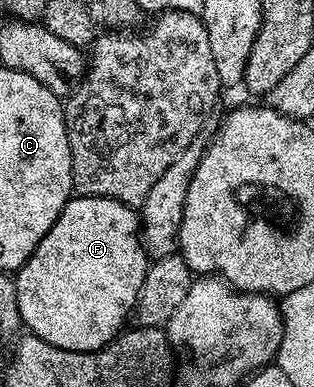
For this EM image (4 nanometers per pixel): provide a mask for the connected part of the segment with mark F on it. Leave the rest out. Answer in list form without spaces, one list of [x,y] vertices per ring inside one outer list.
[[[75,195],[64,206],[64,210],[60,210],[60,218],[56,218],[56,222],[52,222],[52,230],[48,230],[48,234],[44,234],[40,246],[36,246],[36,250],[30,255],[28,262],[24,262],[24,266],[16,273],[16,302],[20,306],[23,325],[33,335],[39,336],[44,342],[57,348],[73,352],[97,352],[98,349],[105,348],[106,345],[112,343],[115,336],[127,327],[126,319],[128,321],[131,319],[134,304],[138,301],[140,294],[140,286],[144,286],[147,267],[148,257],[146,247],[142,244],[142,225],[139,213],[128,207],[127,204],[121,204],[112,198]]]

